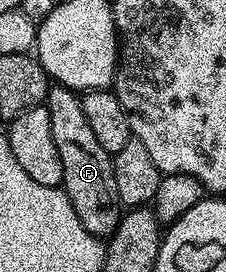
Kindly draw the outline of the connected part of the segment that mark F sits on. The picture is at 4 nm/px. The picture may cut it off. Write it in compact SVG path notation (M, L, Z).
M53 86L46 96L44 107L51 116L51 138L55 138L55 150L59 150L59 162L63 162L64 188L71 206L75 206L75 214L79 214L79 222L92 236L108 238L119 226L123 215L123 205L119 198L119 190L115 187L115 170L111 153L99 146L95 133L87 118L83 115L81 96L72 88Z

